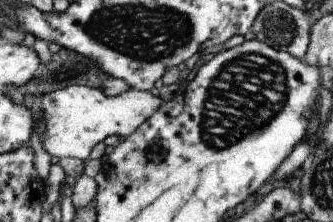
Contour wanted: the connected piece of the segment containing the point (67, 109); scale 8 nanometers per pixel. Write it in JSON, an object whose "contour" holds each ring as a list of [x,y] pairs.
{"contour":[[[83,85],[64,86],[63,88],[44,94],[41,103],[42,117],[44,119],[44,136],[41,137],[42,147],[50,154],[59,158],[80,158],[83,162],[100,141],[106,137],[117,135],[121,139],[131,136],[144,125],[145,121],[163,104],[160,96],[154,97],[146,90],[128,89],[114,97],[108,97],[101,88],[91,88]]]}

